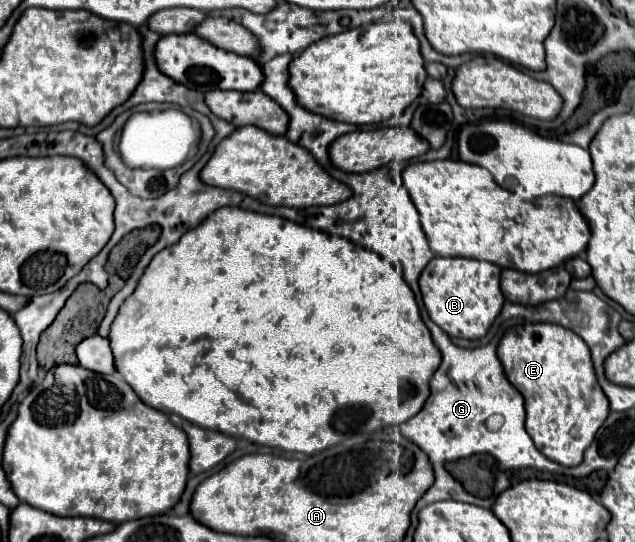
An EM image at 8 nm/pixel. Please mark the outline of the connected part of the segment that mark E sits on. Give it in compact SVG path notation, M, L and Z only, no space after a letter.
M519 324L497 346L507 380L523 394L527 432L537 450L561 466L577 466L609 414L609 400L597 384L589 348L559 324Z

